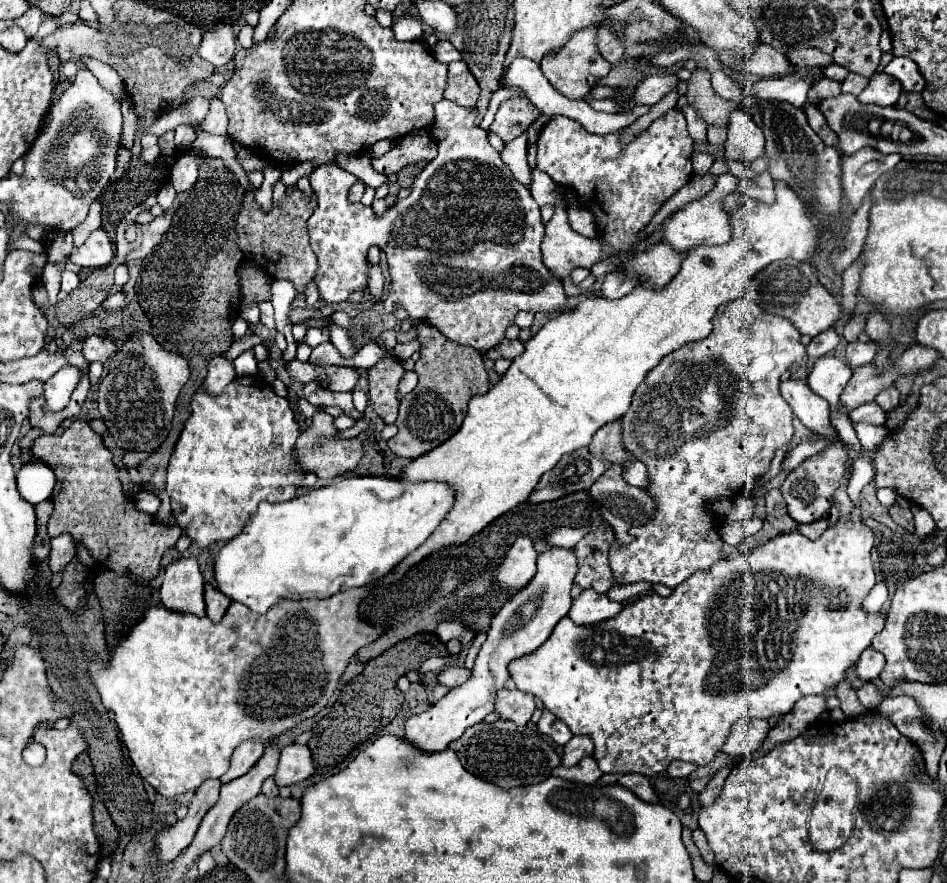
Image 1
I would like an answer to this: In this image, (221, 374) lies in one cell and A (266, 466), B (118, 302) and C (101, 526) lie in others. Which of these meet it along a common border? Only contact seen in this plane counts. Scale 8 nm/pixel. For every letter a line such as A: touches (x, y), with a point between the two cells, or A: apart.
A: touches (223, 389)
B: apart
C: apart

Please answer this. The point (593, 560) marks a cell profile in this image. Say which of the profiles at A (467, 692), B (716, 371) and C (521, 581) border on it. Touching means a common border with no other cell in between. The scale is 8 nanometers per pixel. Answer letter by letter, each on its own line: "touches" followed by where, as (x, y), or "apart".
A: touches (576, 565)
B: touches (608, 561)
C: apart

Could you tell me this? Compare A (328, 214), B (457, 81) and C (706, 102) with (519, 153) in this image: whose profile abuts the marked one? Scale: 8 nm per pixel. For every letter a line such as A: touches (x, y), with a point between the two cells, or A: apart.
A: touches (511, 171)
B: apart
C: apart

